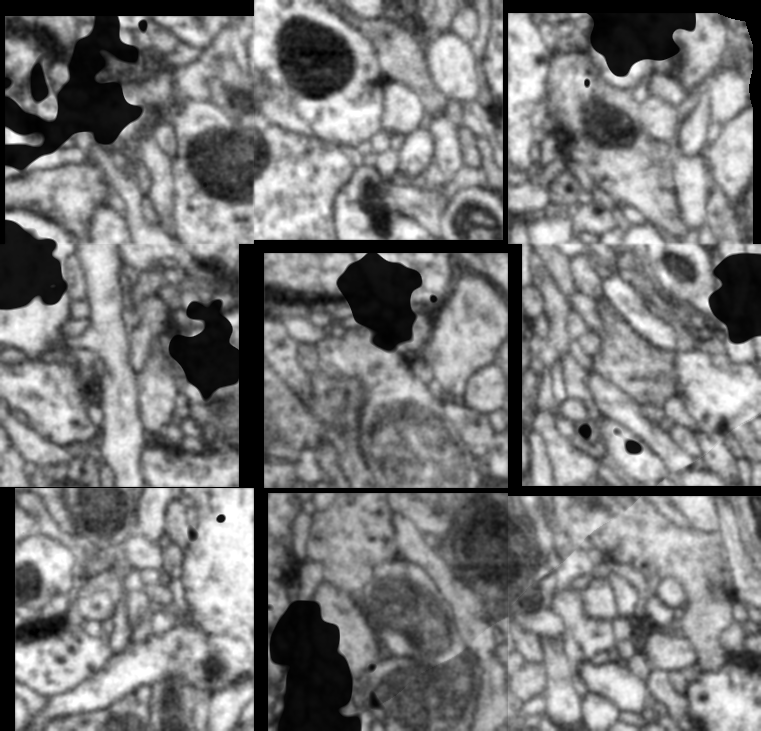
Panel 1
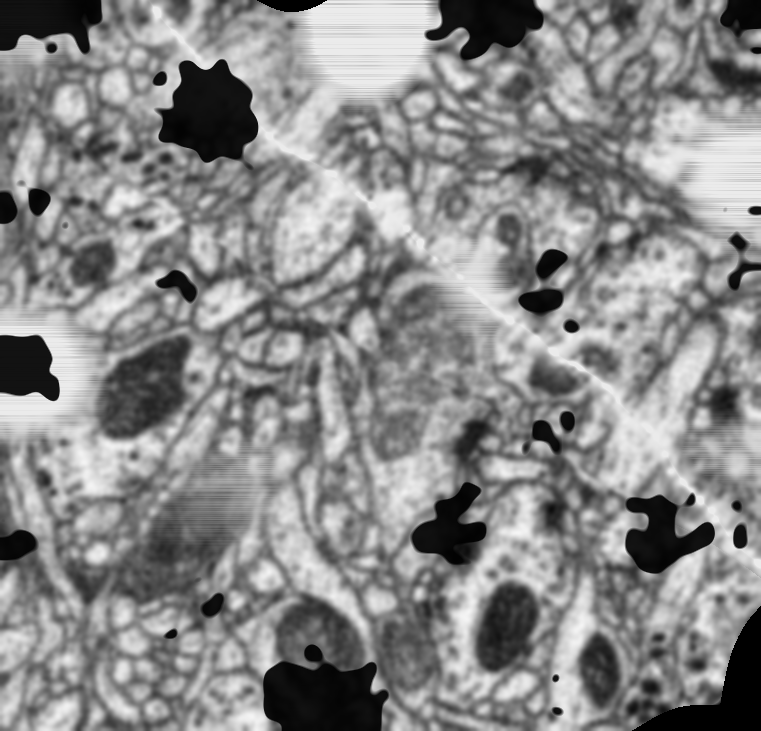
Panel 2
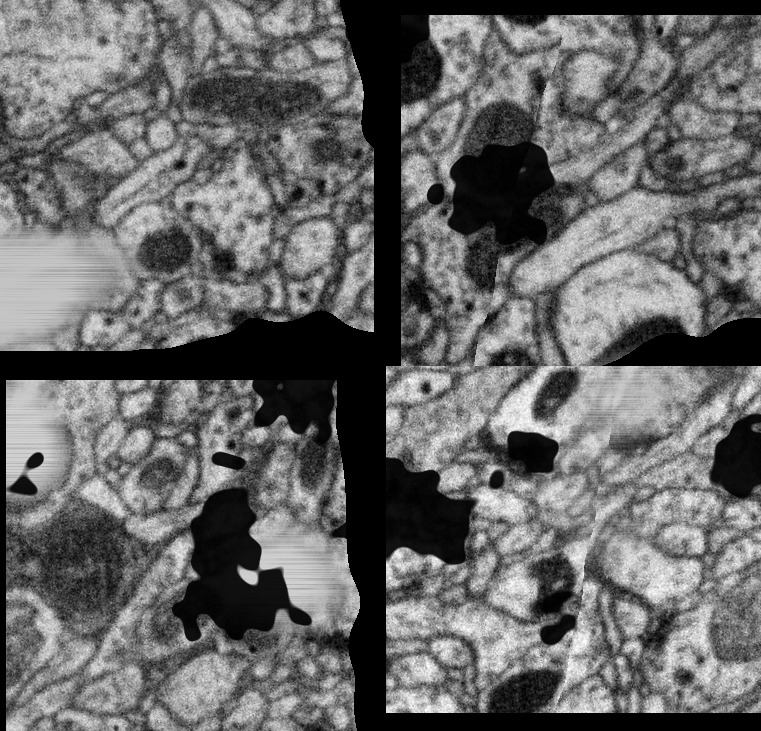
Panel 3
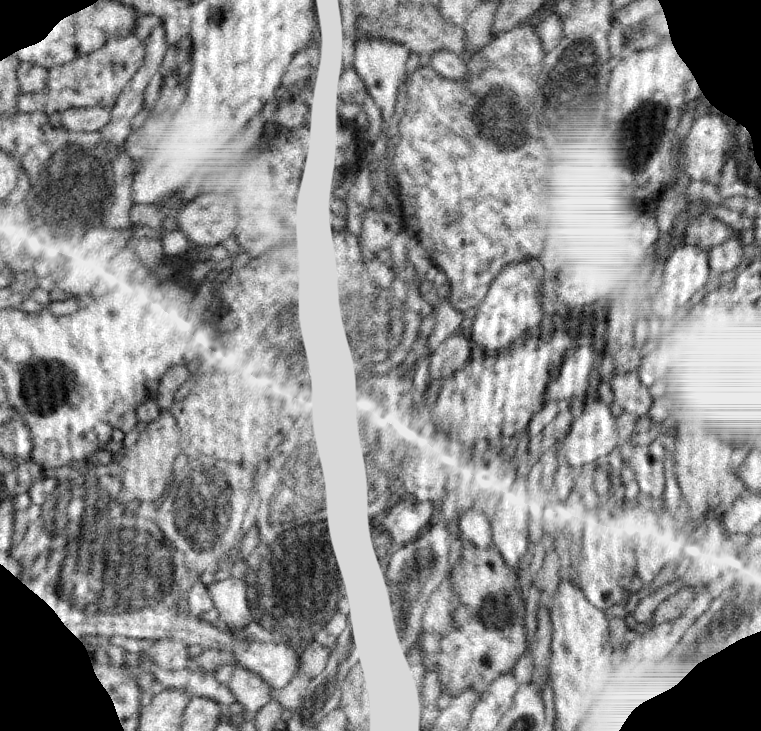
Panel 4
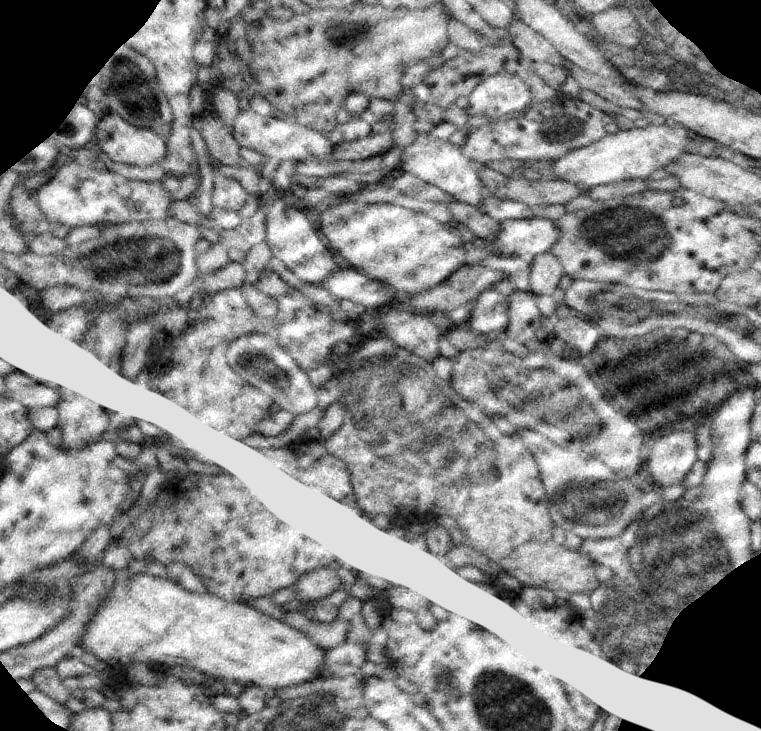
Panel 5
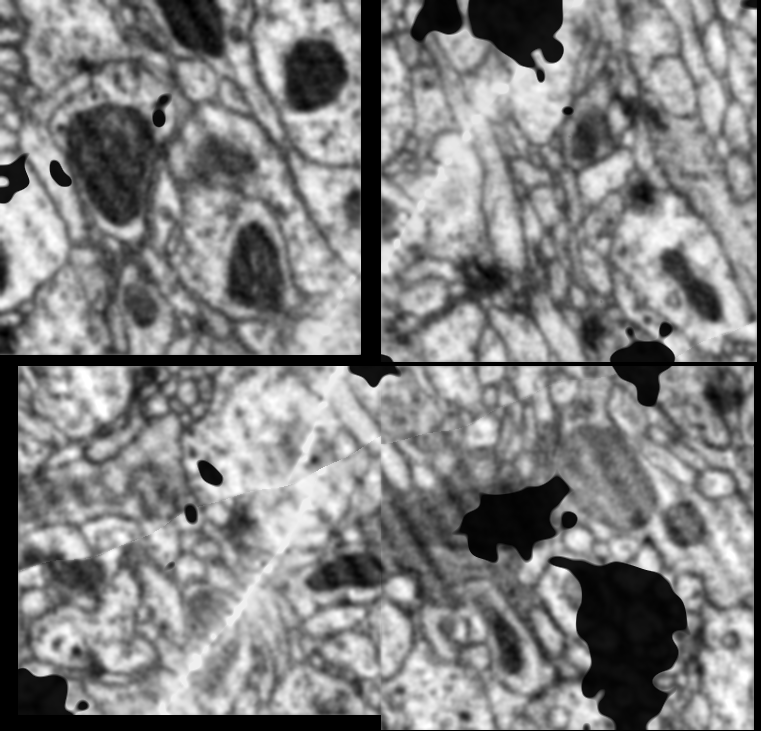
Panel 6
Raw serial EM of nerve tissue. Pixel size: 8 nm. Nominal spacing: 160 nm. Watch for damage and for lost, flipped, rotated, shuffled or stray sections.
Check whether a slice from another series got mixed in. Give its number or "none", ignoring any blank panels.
none

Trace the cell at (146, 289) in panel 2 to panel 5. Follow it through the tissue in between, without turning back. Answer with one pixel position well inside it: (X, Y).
(636, 154)

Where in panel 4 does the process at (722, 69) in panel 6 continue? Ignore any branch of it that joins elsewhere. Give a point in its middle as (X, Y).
(742, 516)

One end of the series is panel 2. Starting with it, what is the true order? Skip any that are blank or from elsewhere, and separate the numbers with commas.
2, 5, 4, 1, 3, 6

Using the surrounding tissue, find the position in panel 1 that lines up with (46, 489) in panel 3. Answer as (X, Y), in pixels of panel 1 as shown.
(552, 517)

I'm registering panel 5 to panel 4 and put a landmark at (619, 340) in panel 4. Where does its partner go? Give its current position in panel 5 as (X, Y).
(333, 163)

